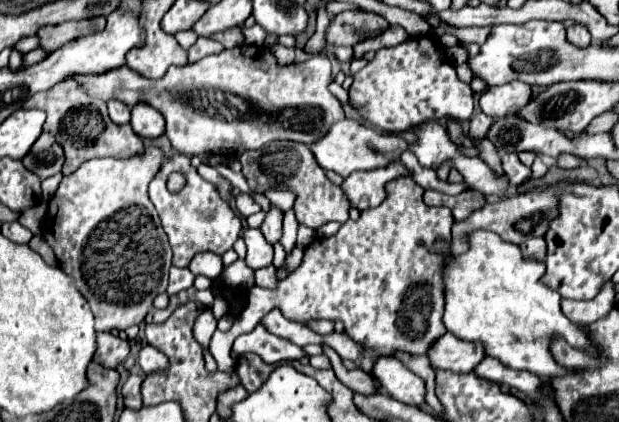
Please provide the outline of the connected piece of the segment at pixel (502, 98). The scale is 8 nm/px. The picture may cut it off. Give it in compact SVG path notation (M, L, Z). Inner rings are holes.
M513 80L501 86L489 86L479 100L481 110L487 116L495 116L495 118L503 118L509 114L515 114L517 110L521 110L521 106L525 106L525 102L529 102L531 96L531 86Z

